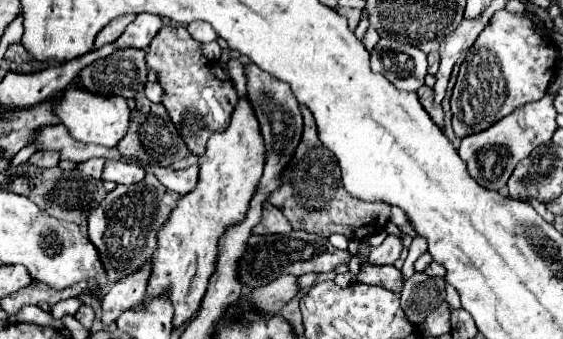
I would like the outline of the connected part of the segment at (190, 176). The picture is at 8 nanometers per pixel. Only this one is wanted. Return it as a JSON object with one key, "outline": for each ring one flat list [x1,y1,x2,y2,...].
{"outline":[[191,165,183,171,173,171,171,167,145,167,145,171,155,173,157,179,171,191,177,191,179,195,185,195,195,189,199,179,199,165]]}

